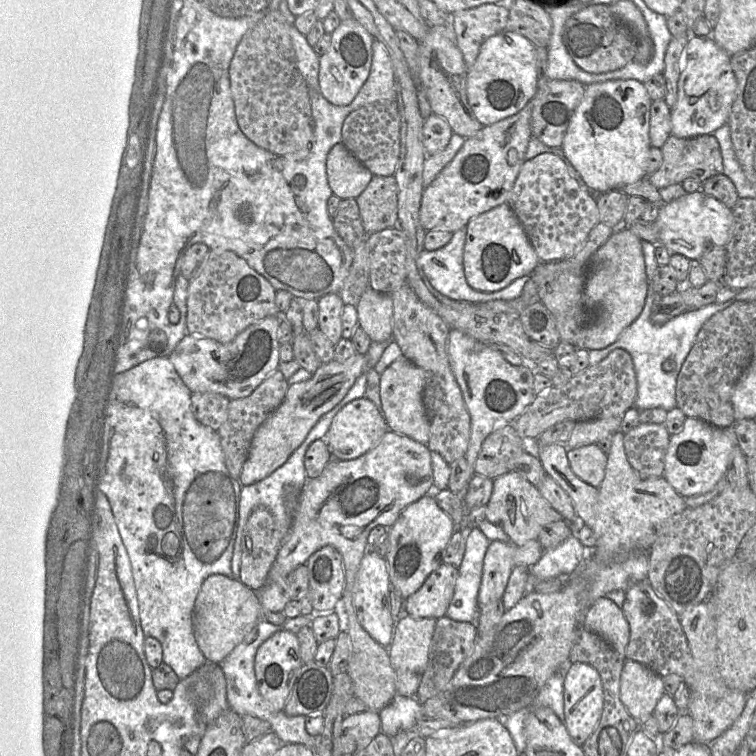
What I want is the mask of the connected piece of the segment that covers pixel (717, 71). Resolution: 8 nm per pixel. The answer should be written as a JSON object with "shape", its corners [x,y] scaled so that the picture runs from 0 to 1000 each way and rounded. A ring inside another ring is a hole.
{"shape":[[[914,46],[905,66],[894,138],[888,144],[888,179],[917,183],[943,177],[963,161],[974,118],[975,107],[967,87],[967,74],[942,50]]]}

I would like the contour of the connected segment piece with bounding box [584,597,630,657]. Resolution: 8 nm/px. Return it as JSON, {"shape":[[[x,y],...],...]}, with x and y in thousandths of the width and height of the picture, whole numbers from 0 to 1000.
{"shape":[[[798,790],[784,798],[775,810],[772,829],[794,840],[827,869],[833,829],[825,811],[812,796]]]}

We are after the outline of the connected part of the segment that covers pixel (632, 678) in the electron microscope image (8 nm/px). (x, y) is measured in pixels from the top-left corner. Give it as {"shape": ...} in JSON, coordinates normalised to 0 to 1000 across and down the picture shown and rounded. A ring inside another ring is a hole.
{"shape":[[[827,874],[821,893],[820,921],[828,939],[839,951],[848,956],[862,947],[878,918],[874,894],[845,876]]]}

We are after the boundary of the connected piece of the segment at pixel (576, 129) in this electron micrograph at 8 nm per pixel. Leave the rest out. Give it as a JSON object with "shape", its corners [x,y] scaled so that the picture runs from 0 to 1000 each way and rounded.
{"shape":[[[837,104],[807,106],[776,112],[754,159],[743,197],[758,222],[783,251],[804,254],[854,234],[858,201],[860,142],[862,132],[849,108]]]}

